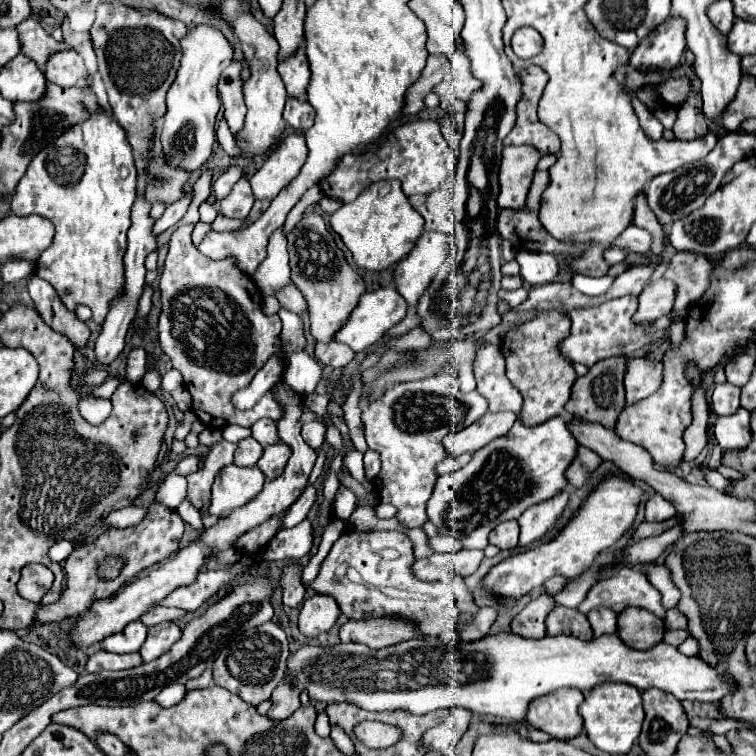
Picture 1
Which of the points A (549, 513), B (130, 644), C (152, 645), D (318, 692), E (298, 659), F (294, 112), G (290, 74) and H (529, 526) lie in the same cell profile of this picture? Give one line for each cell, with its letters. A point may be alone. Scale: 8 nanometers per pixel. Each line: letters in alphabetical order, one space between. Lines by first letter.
A H
B
C
D E
F
G

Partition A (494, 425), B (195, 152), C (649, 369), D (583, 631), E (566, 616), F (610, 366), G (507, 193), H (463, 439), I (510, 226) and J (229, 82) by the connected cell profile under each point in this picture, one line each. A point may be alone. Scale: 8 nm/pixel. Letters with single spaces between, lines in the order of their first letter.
A H
B
C
D E
F
G
I
J

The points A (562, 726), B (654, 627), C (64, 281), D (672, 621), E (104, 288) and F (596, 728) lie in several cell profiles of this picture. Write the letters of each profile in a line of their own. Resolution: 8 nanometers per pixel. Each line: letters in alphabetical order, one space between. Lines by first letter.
A
B
C E
D
F

